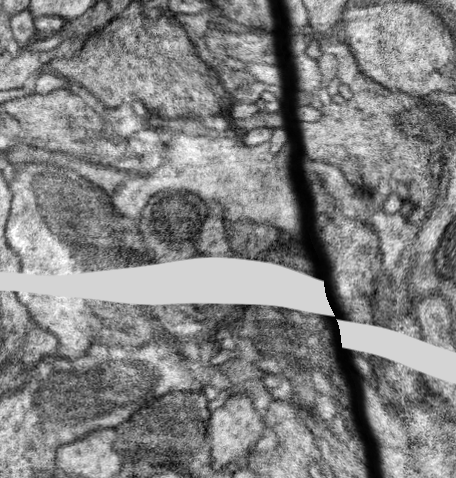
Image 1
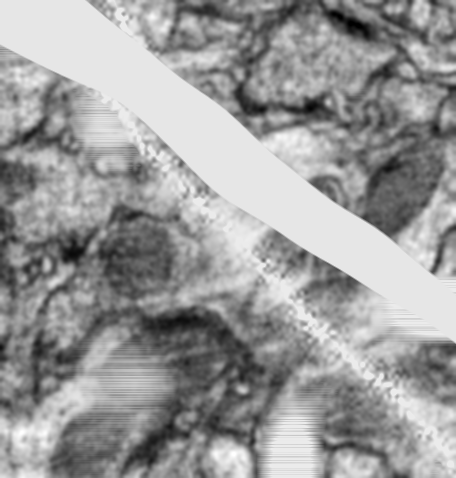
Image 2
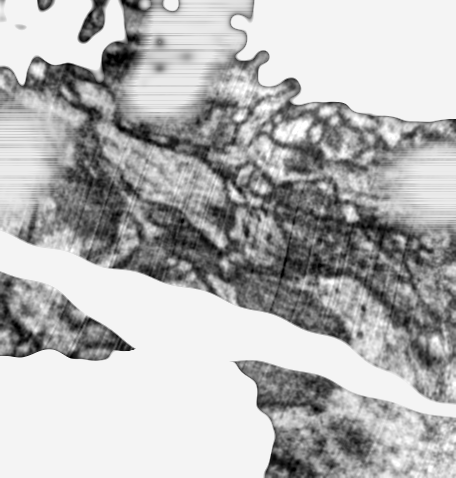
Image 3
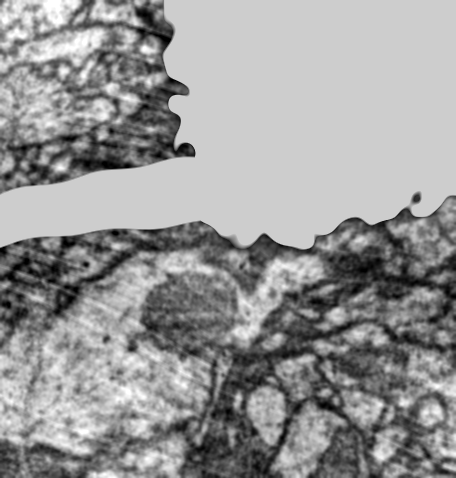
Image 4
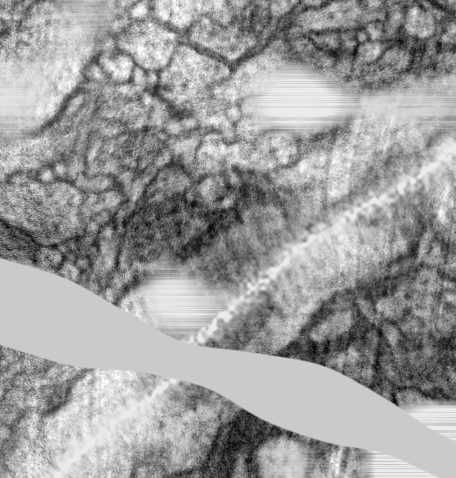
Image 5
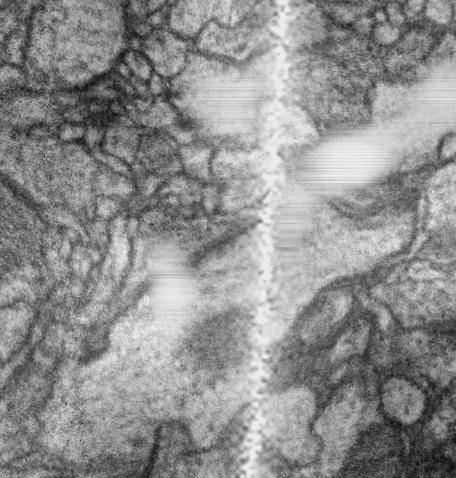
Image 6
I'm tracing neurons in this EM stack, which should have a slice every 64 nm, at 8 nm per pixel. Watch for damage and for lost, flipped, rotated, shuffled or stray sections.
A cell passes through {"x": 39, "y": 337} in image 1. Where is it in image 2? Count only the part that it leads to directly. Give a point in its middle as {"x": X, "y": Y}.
{"x": 395, "y": 349}

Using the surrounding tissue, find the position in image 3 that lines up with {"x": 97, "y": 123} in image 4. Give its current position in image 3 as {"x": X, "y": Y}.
{"x": 353, "y": 204}

